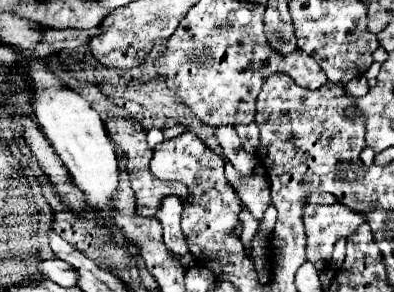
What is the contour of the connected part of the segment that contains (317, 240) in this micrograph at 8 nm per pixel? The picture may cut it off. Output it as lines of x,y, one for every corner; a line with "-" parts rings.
334,203
334,205
306,205
304,213
302,213
302,219
304,219
304,227
306,227
306,255
316,265
318,271
330,267
334,243
340,237
352,235
360,223
366,223
364,215
360,215
358,211
352,211
350,207
344,207
342,203

